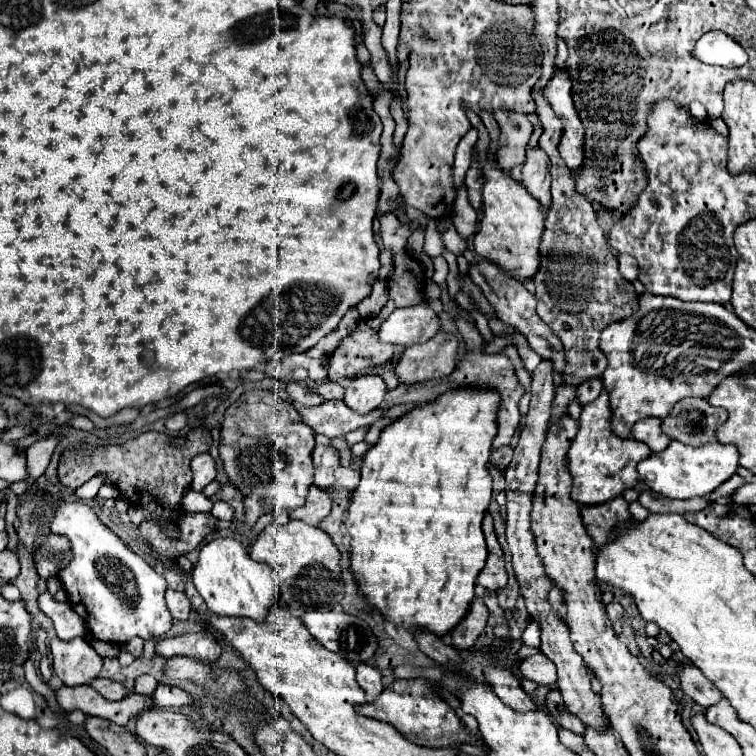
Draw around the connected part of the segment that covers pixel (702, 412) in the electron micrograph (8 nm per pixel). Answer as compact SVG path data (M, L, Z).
M687 397L673 405L661 427L671 439L699 447L715 441L715 431L727 421L727 411L713 407L707 399Z

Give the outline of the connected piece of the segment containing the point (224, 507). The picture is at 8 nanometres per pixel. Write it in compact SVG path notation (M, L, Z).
M221 499L213 501L213 509L211 509L211 513L213 513L217 519L223 519L223 521L233 519L233 507L231 507L227 501L221 501Z

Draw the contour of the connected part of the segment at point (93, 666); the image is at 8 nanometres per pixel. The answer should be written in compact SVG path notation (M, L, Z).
M83 637L73 641L53 639L49 647L53 653L53 671L65 685L87 685L99 677L103 659Z

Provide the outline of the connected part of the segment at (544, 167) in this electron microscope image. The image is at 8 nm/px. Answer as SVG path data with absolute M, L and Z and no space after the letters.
M527 147L527 161L523 163L523 185L527 191L543 205L549 207L551 193L549 193L549 157L541 147Z

